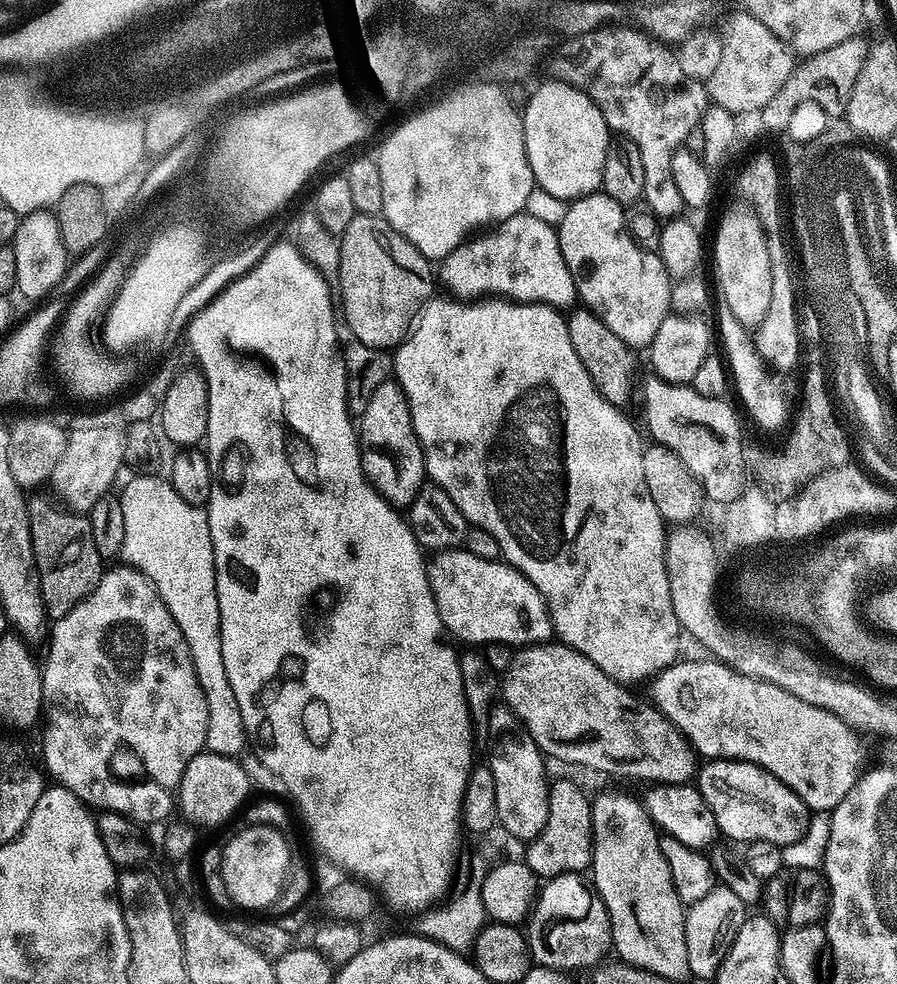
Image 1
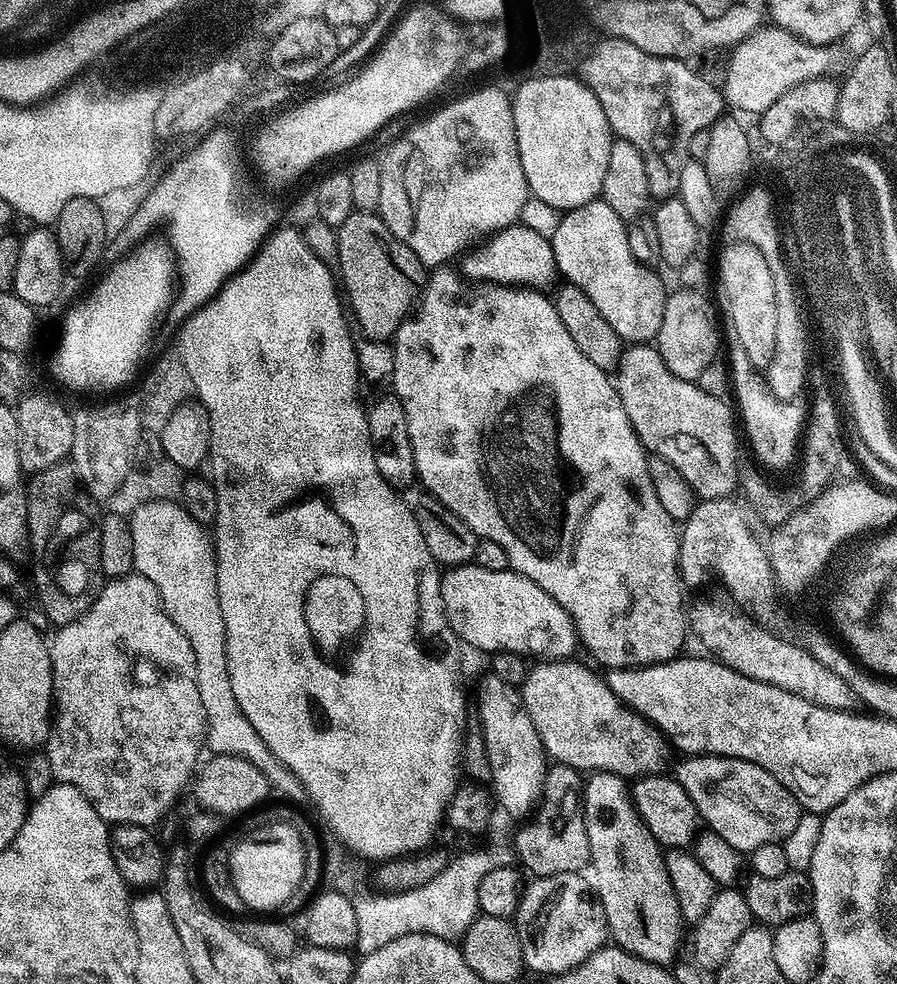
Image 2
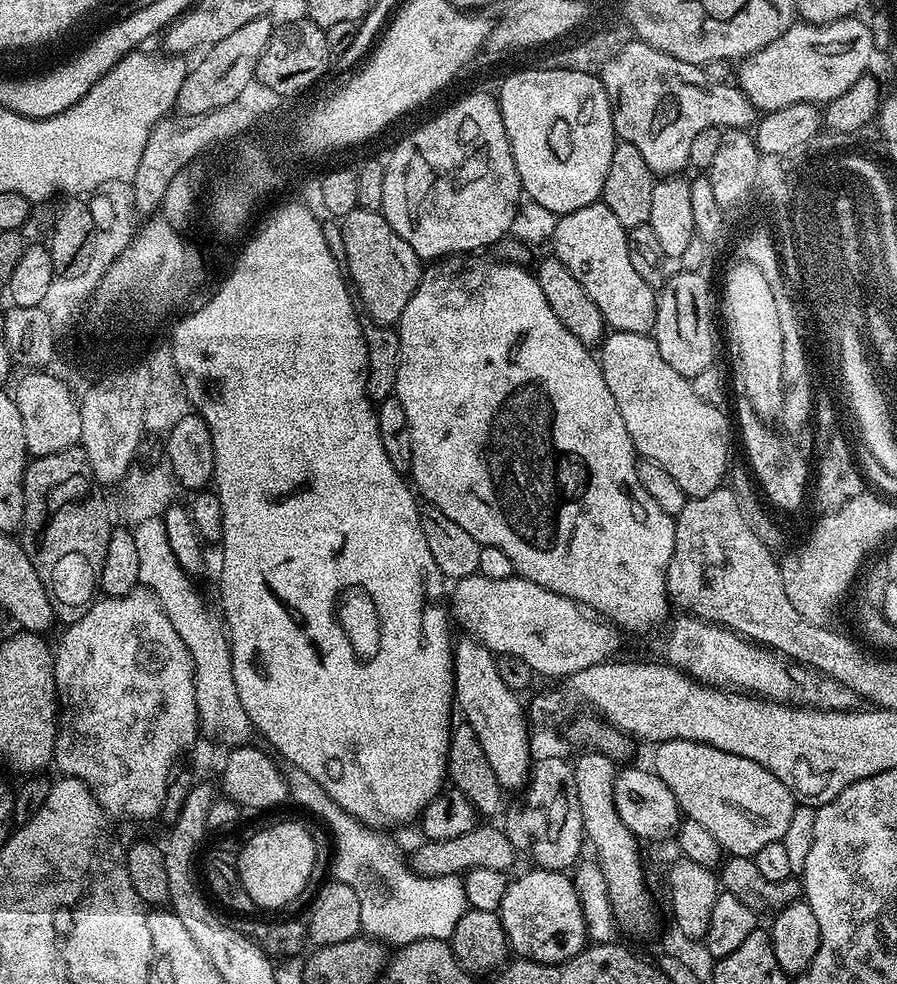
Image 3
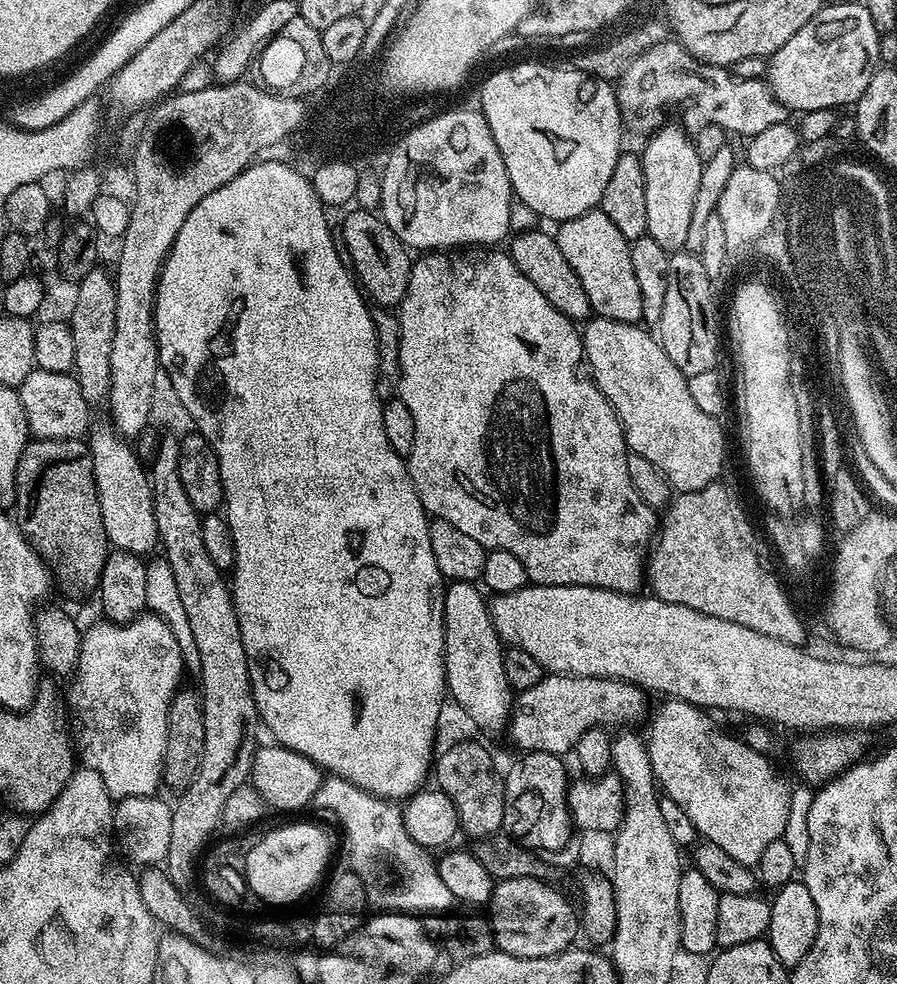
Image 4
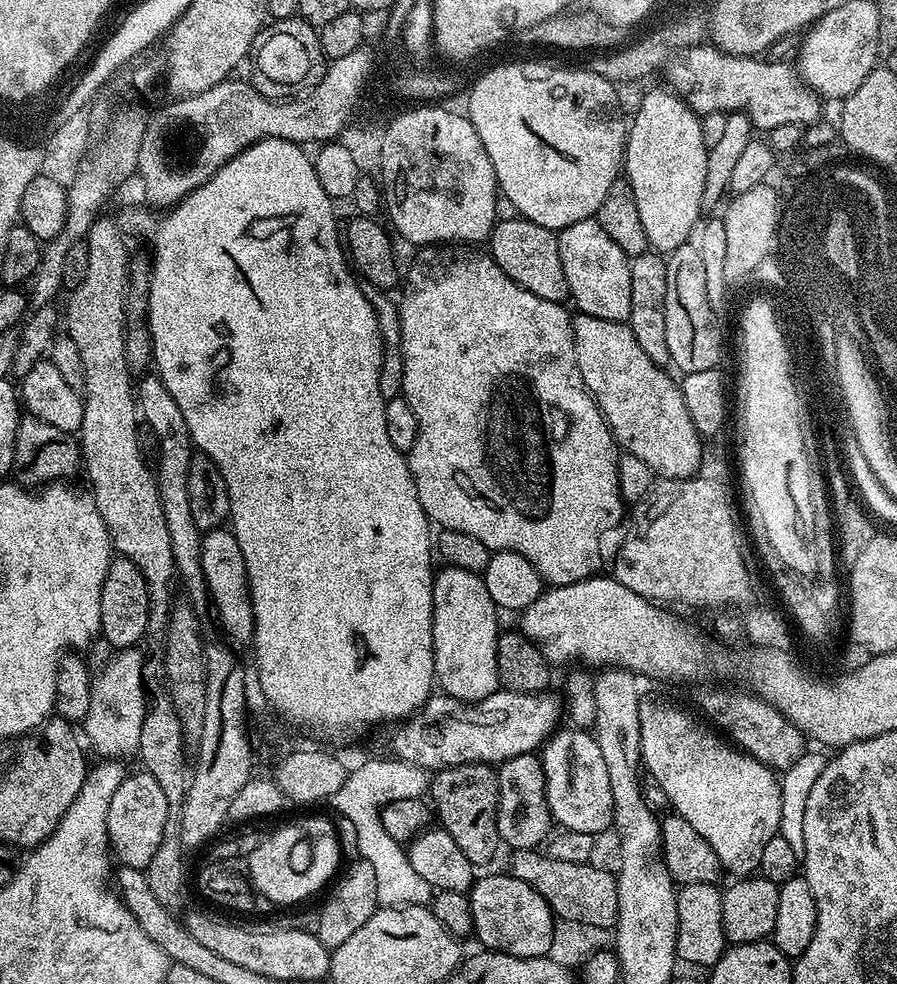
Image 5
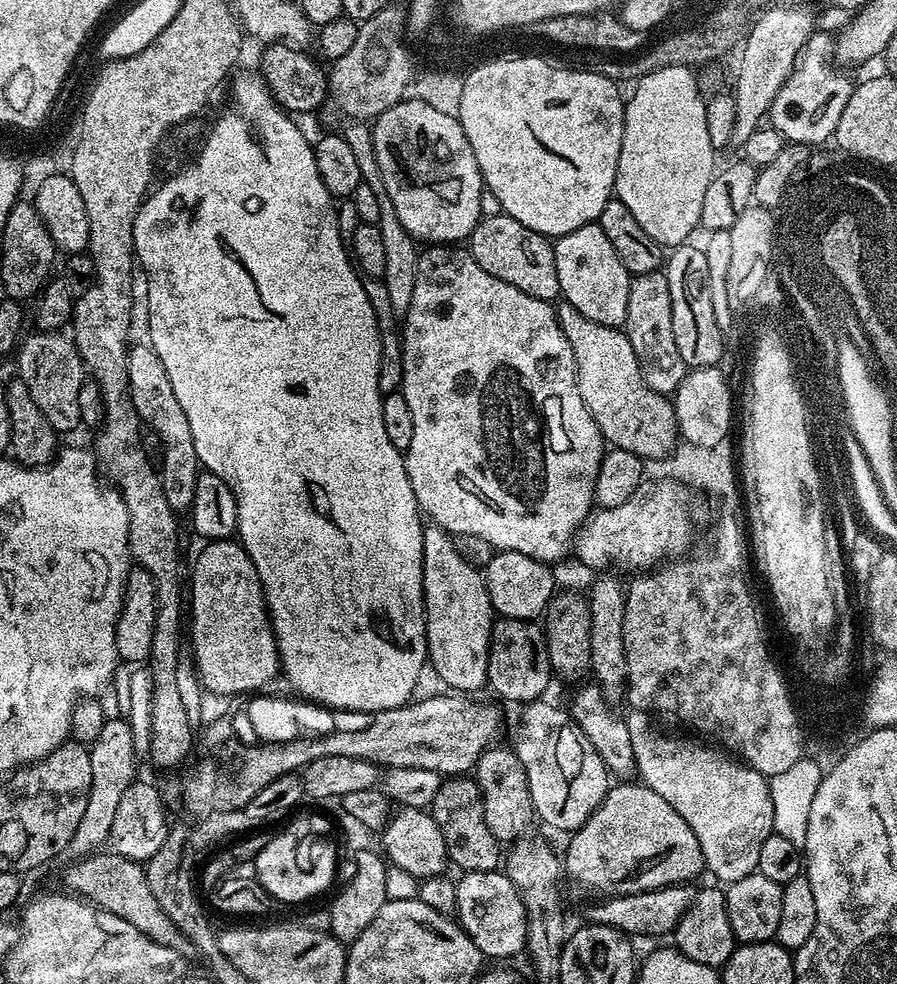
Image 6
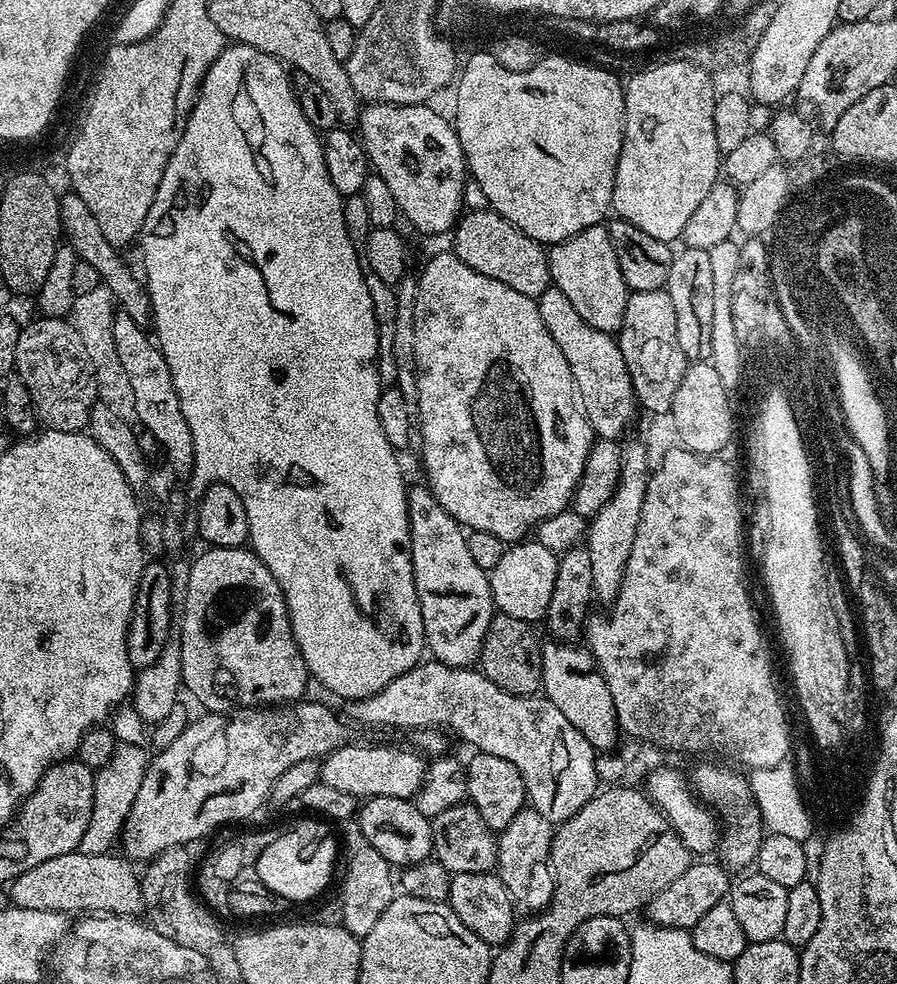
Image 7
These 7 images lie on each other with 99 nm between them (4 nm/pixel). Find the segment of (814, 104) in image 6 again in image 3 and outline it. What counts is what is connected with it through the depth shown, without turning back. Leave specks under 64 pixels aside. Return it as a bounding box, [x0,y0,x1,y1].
[599,39,757,178]

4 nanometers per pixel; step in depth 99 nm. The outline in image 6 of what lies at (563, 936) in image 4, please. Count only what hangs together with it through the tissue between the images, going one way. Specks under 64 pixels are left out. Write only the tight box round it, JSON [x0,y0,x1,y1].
[456,871,529,962]

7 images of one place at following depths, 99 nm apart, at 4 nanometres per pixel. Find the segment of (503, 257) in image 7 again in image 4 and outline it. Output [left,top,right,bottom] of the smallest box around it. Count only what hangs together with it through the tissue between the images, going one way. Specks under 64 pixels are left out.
[510,231,593,322]

